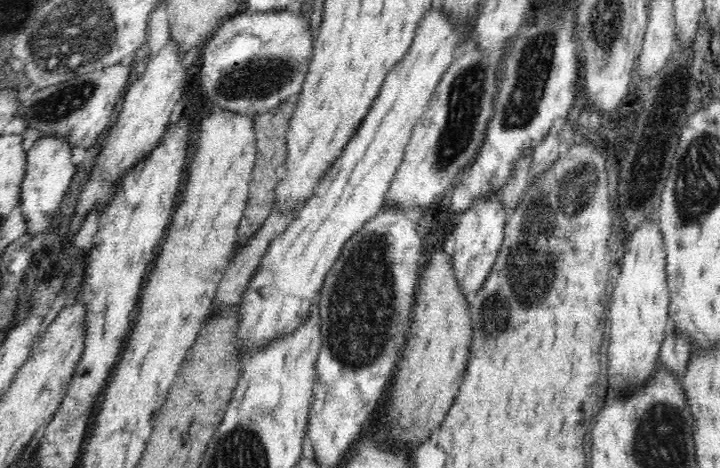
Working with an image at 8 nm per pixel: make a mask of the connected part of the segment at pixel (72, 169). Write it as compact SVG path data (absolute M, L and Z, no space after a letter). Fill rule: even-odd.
M58 137L38 139L27 151L27 171L19 194L22 215L27 222L27 234L34 237L43 236L44 230L50 226L50 220L58 210L58 204L64 198L70 180L76 174L76 168L80 168L70 161L71 152L72 147Z

